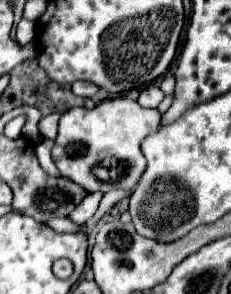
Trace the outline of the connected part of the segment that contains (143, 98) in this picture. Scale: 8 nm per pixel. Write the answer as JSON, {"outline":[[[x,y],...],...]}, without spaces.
{"outline":[[[149,84],[149,86],[145,86],[145,88],[141,90],[139,104],[141,104],[141,106],[147,106],[147,108],[157,108],[163,98],[165,98],[163,90],[161,90],[159,86],[155,86],[155,84]]]}

